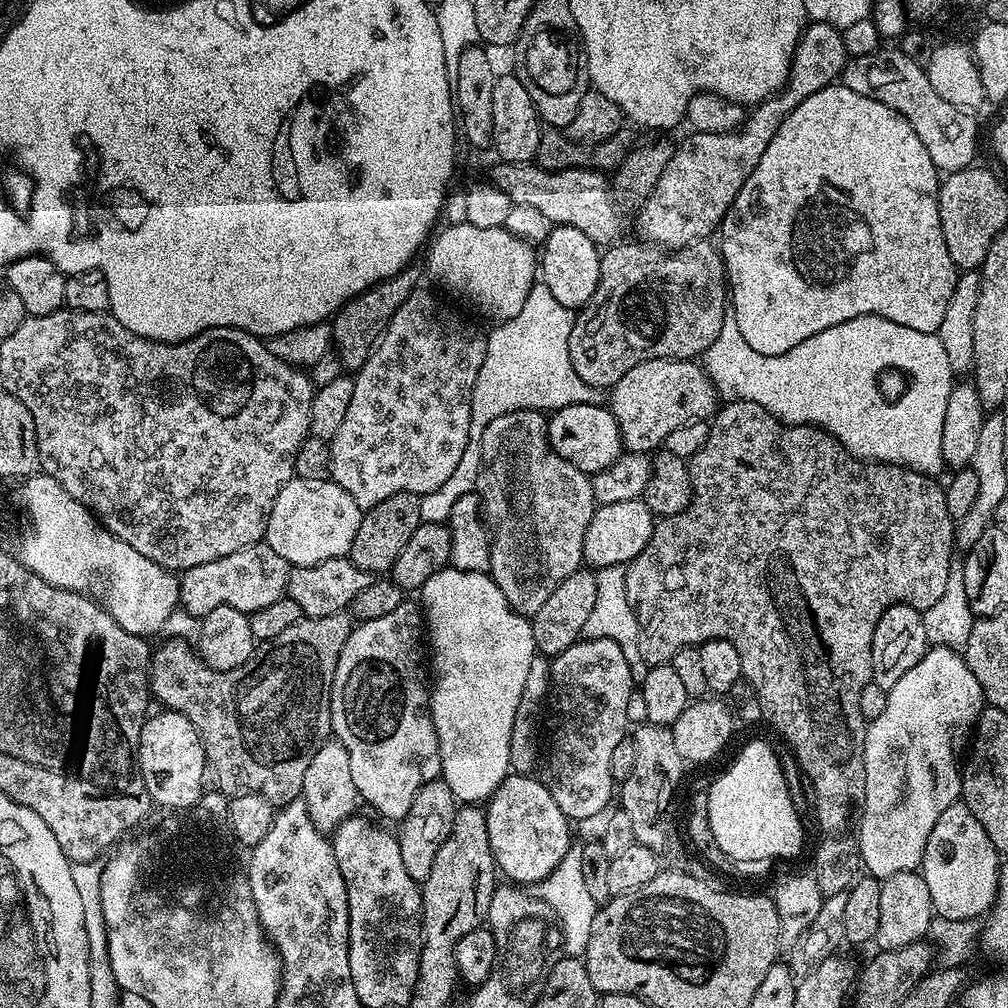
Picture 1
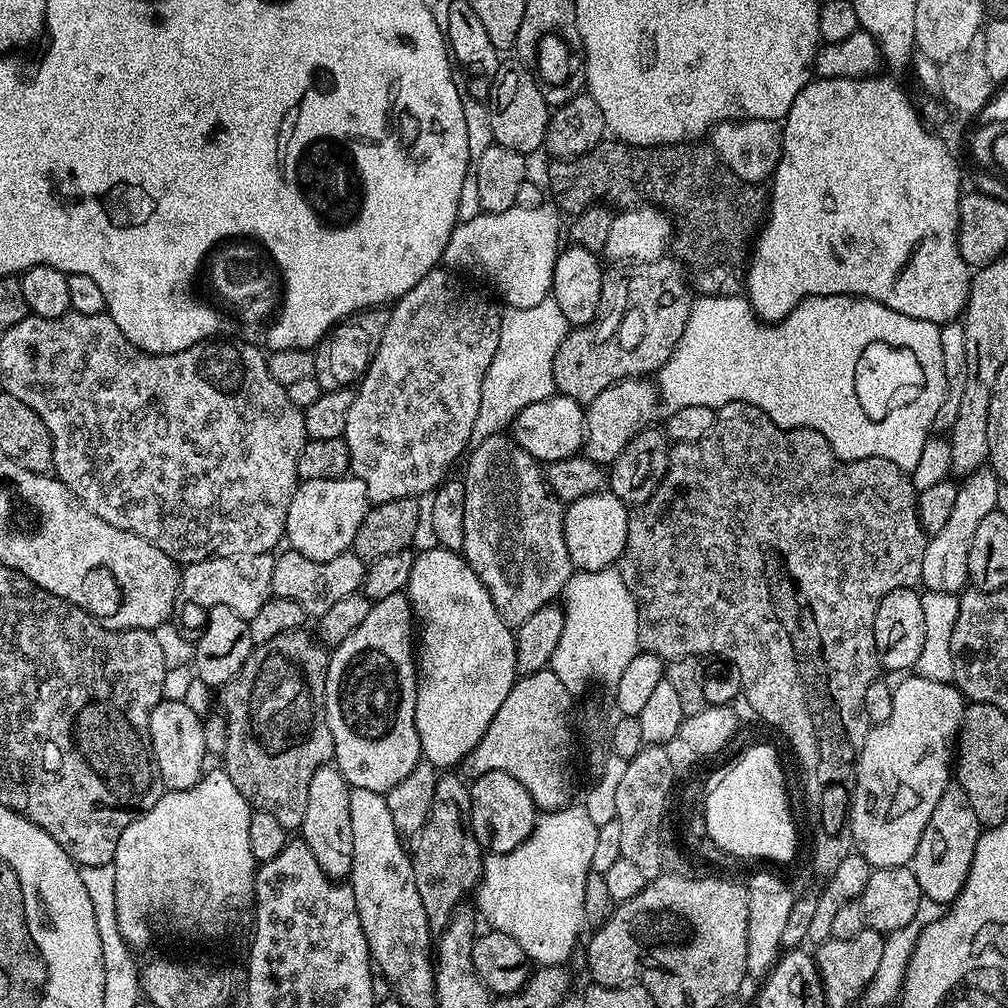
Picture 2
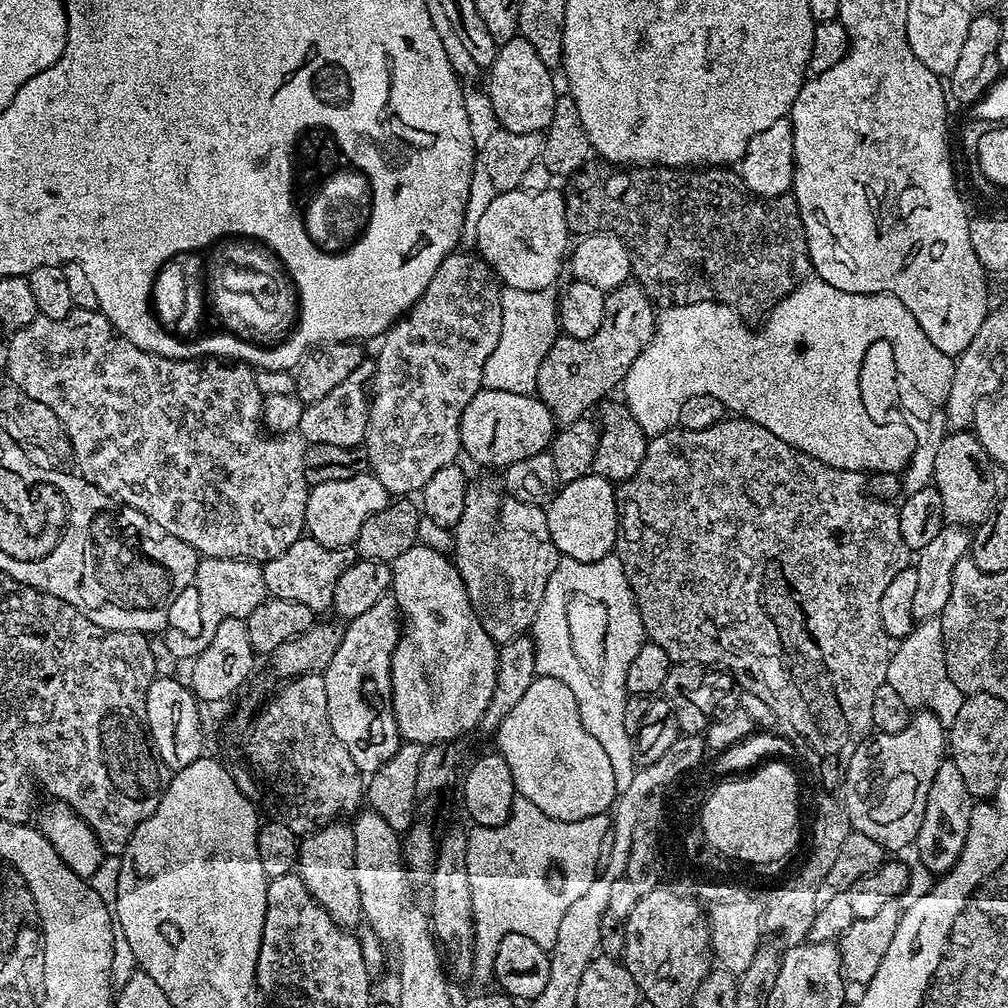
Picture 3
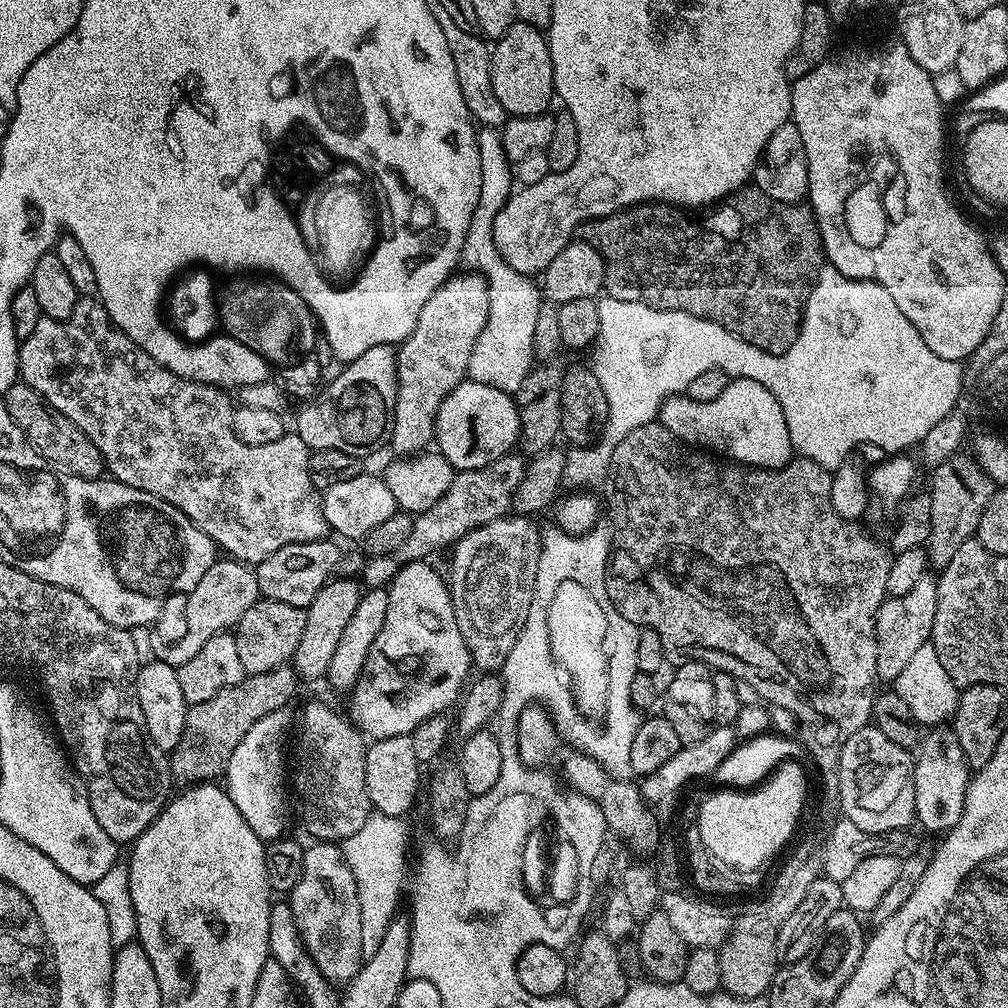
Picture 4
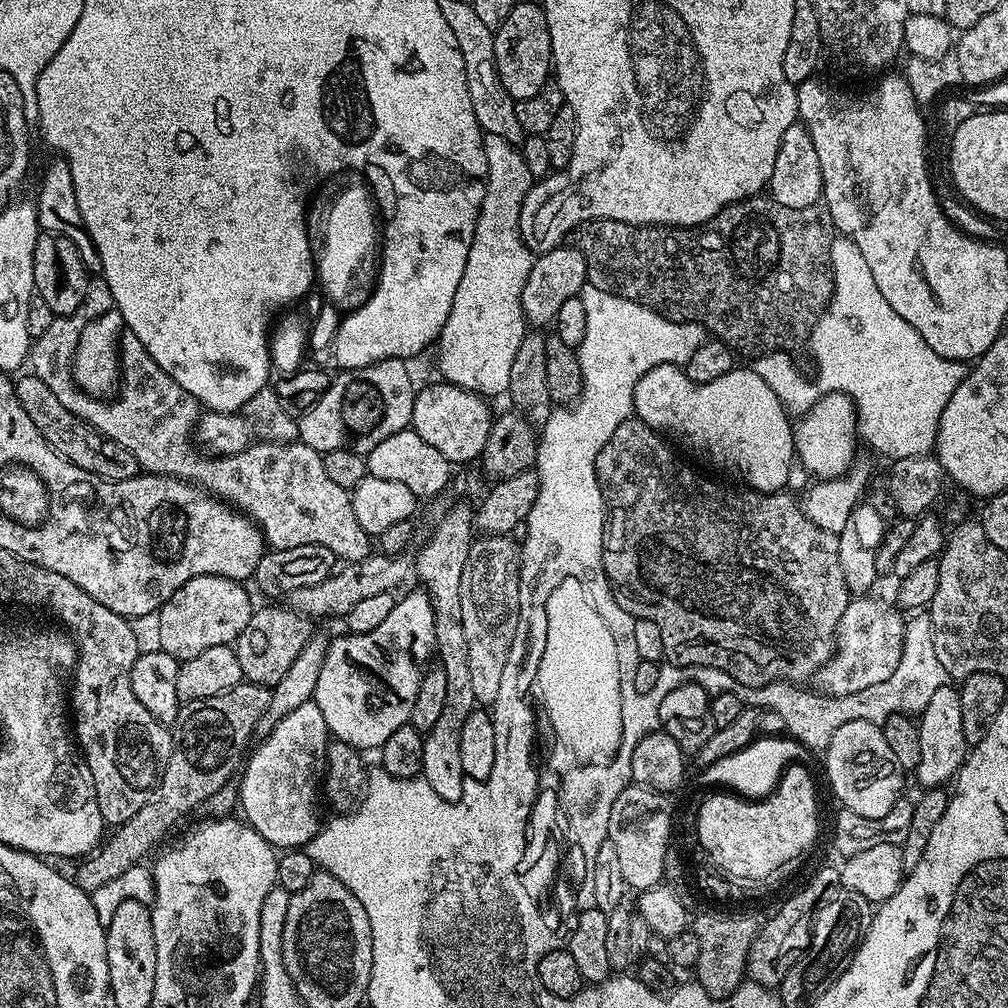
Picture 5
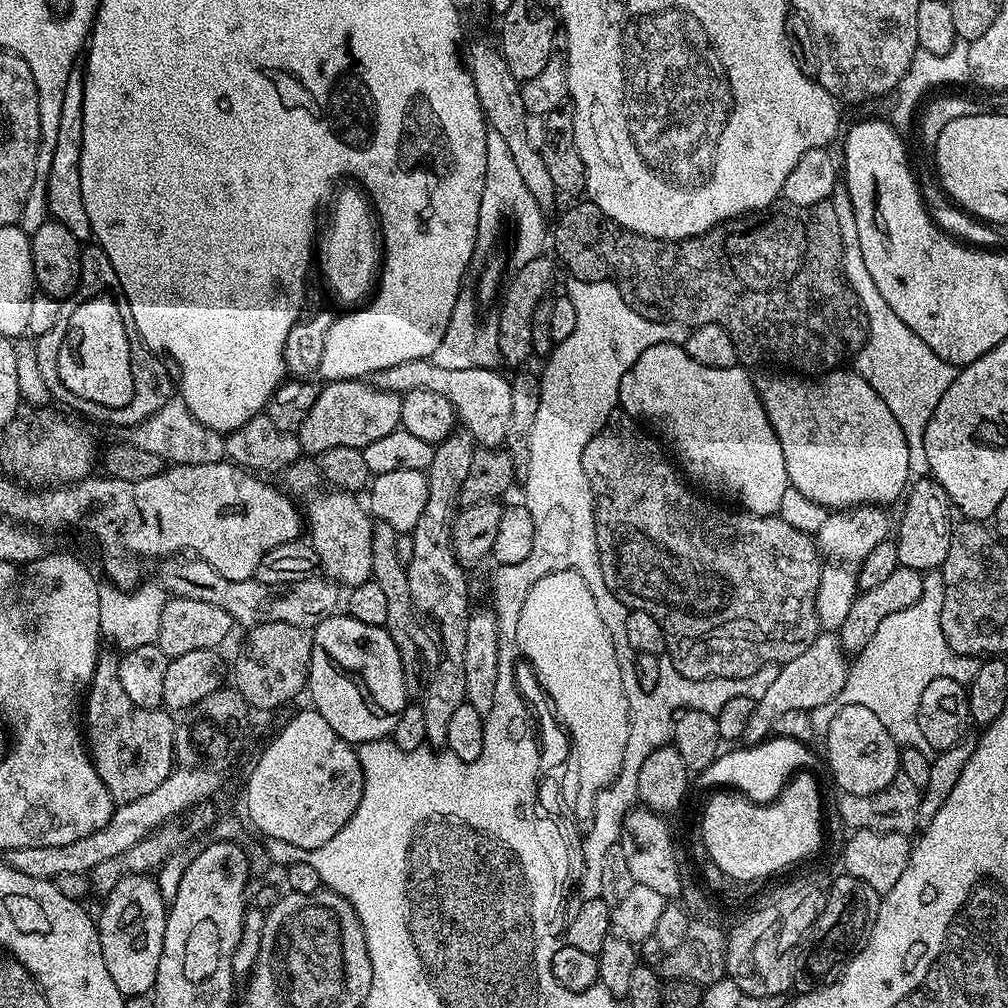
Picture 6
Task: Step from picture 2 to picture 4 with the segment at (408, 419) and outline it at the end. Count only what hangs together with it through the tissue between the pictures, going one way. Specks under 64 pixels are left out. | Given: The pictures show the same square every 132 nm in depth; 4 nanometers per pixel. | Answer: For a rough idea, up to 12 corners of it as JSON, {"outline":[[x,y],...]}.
{"outline":[[467,270],[430,294],[396,348],[390,448],[433,443],[489,314]]}

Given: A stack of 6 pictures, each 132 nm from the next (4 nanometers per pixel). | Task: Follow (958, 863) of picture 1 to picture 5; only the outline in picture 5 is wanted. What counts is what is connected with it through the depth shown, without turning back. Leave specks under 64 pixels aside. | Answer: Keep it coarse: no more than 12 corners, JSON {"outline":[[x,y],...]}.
{"outline":[[946,683],[919,713],[921,789],[951,781],[970,745],[959,687]]}

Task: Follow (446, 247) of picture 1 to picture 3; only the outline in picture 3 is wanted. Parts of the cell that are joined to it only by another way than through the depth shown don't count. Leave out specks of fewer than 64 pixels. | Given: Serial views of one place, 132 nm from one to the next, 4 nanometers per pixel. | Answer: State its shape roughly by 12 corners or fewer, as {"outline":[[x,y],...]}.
{"outline":[[497,191],[475,251],[503,287],[551,288],[564,192]]}

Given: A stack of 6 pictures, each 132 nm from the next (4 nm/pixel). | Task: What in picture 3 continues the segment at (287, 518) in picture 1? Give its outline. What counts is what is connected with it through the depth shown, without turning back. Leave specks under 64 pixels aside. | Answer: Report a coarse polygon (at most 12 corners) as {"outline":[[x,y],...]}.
{"outline":[[371,471],[309,487],[304,527],[327,548],[355,545],[390,502]]}

